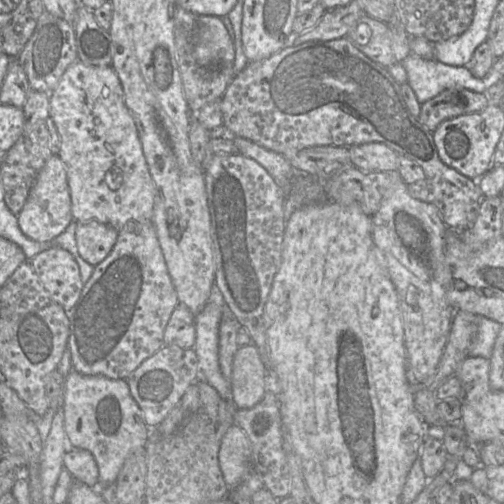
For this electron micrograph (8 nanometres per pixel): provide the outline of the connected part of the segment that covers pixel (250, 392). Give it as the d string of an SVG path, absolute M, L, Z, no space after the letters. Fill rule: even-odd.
M254 345L238 348L230 381L232 403L237 409L250 409L262 400L266 391L267 369Z

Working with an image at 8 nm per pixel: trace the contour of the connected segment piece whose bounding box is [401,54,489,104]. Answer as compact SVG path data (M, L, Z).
M410 54L401 64L420 104L451 88L465 88L482 94L486 94L489 88L487 80L476 78L466 66L450 66L415 54Z

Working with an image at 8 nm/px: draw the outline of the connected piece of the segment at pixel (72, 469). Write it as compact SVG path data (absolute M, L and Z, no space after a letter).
M72 448L63 456L63 466L74 478L89 487L100 486L98 467L93 455L84 449Z

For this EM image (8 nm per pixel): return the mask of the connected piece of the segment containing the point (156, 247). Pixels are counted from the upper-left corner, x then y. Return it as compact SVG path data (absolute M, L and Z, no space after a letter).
M153 222L129 223L119 231L110 254L95 266L74 308L67 311L70 319L68 347L72 369L84 375L127 379L144 360L164 346L164 330L178 304L177 292L168 273Z

